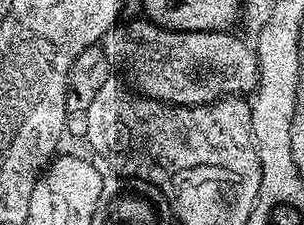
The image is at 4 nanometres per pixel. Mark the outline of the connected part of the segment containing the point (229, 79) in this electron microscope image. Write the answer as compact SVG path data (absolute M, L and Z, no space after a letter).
M140 20L118 24L105 33L103 47L114 63L122 62L129 70L138 70L145 81L144 93L176 106L203 106L221 98L240 95L241 90L256 91L259 86L257 51L233 32L223 30L165 30L154 22Z

